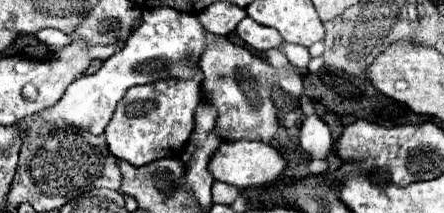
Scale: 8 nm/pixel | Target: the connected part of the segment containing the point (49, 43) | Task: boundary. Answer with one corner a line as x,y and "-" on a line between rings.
40,29
36,33
36,37
38,37
38,41
42,41
50,49
70,43
70,37
66,33
62,33
62,31
58,31
58,29

